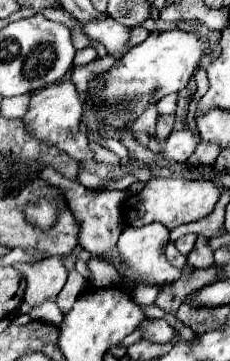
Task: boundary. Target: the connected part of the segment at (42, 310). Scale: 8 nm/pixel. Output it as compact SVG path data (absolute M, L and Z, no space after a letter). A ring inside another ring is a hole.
M47 299L45 303L35 305L35 307L31 307L31 305L27 305L27 303L21 303L21 307L19 307L17 313L29 315L31 319L43 319L43 321L47 321L47 323L55 323L55 325L59 325L61 319L63 319L63 313L59 311L55 299Z

